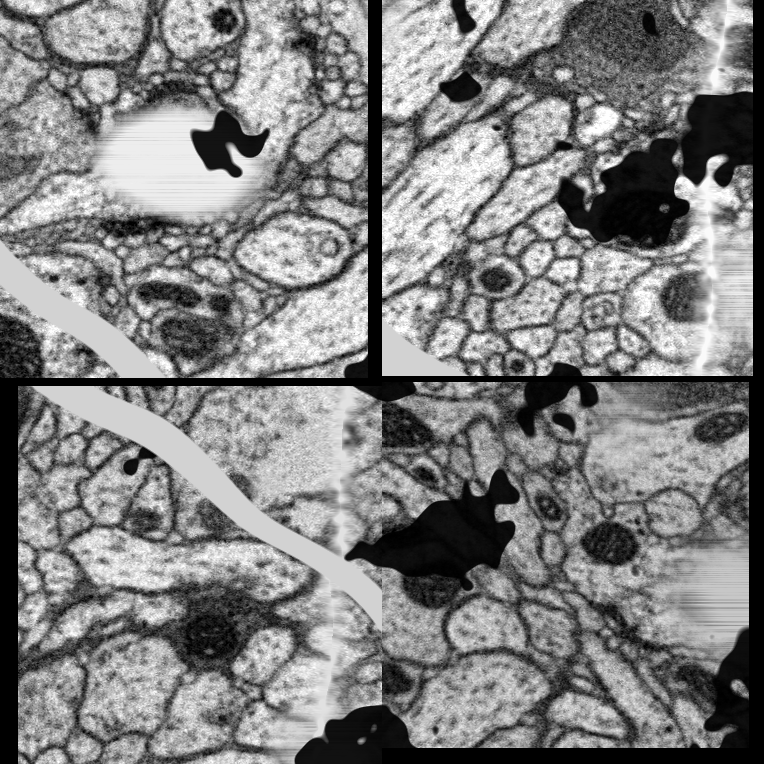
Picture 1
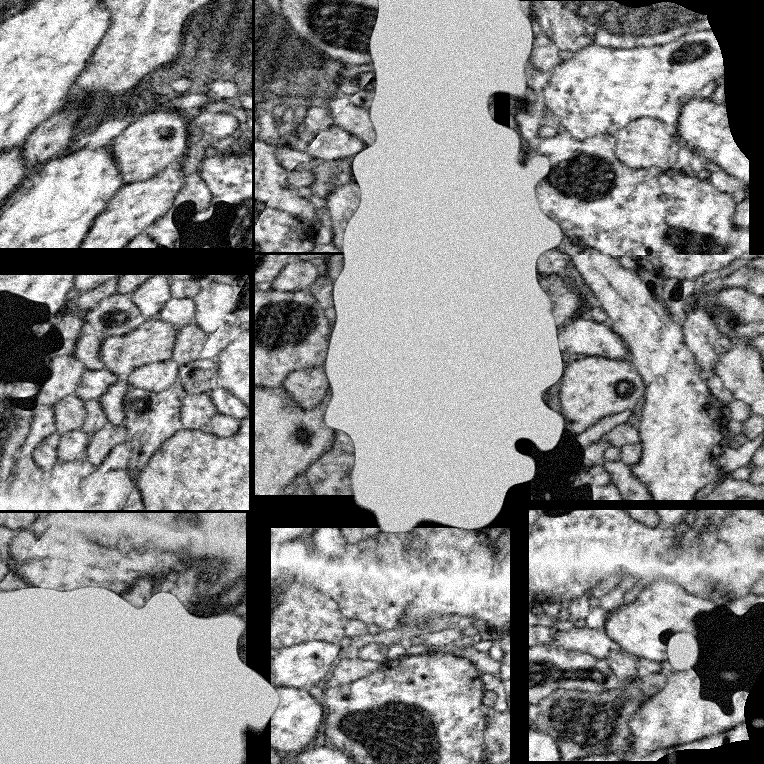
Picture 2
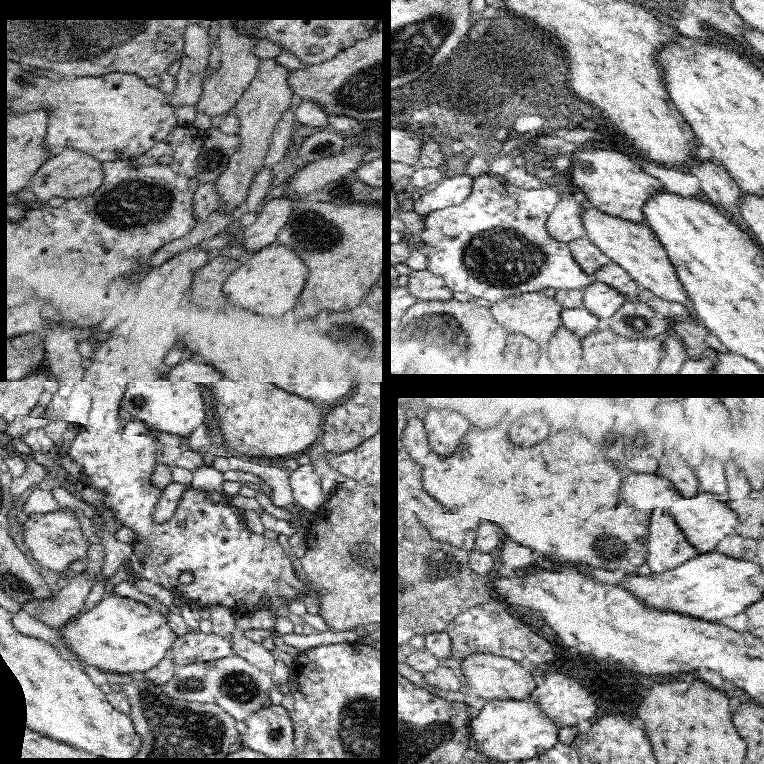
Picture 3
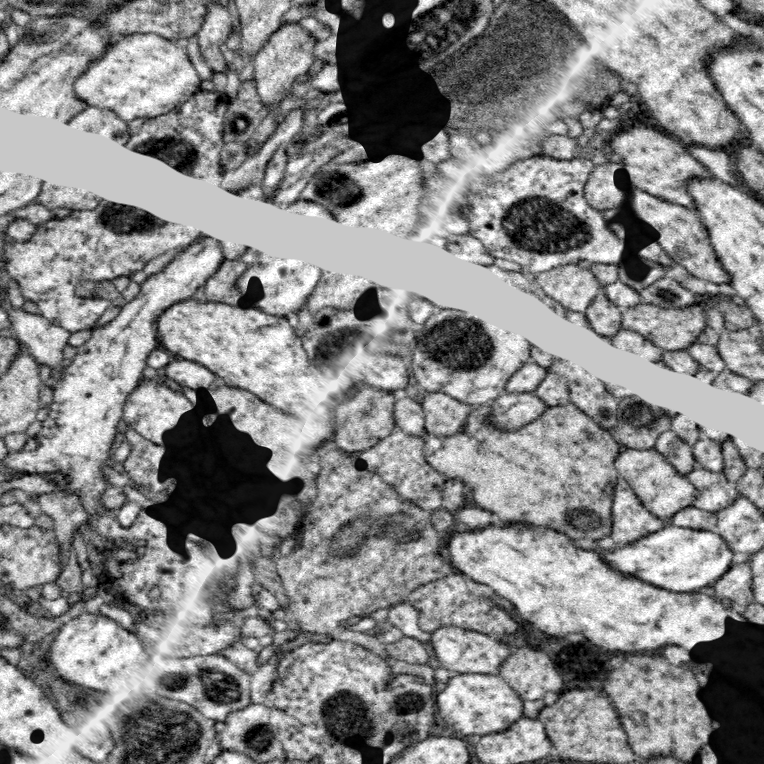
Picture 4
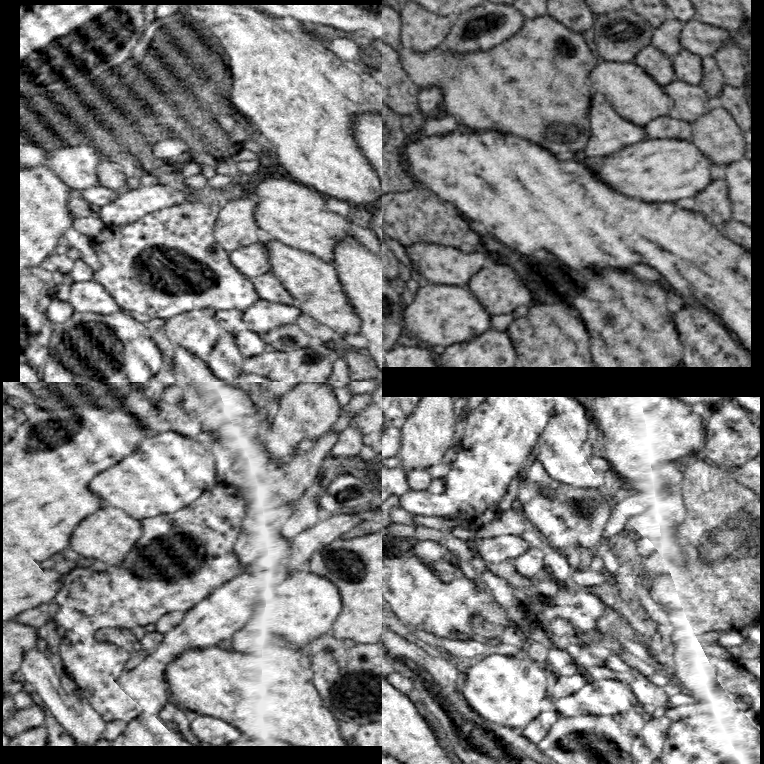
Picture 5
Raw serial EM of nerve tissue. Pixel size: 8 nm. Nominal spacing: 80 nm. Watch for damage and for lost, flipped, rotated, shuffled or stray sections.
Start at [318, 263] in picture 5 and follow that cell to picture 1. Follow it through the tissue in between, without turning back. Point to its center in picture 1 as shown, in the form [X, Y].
[528, 187]

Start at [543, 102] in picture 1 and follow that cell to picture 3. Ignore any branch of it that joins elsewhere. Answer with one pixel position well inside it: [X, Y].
[616, 185]

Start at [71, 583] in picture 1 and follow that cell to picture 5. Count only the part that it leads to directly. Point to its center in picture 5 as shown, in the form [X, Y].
[713, 202]

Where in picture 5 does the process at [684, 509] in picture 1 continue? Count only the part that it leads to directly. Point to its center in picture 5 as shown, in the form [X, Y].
[109, 534]

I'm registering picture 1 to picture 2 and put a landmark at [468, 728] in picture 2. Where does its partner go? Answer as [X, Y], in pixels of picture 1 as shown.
[70, 348]

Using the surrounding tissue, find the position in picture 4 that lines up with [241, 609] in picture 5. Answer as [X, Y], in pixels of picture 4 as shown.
[217, 253]

